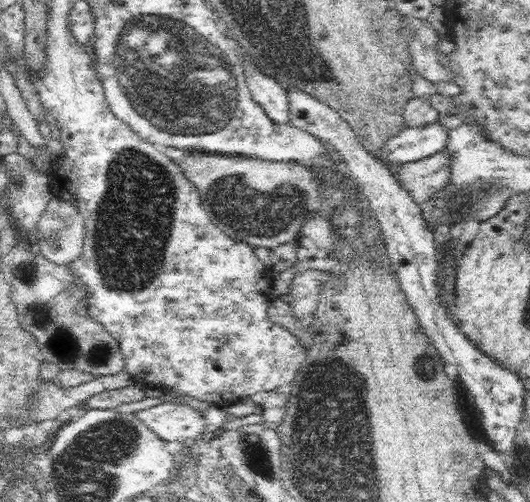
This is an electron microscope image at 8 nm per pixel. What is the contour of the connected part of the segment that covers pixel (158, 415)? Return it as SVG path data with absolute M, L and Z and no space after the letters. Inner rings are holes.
M168 401L136 411L135 416L160 438L176 443L186 438L199 440L201 433L209 428L200 411L186 403Z

